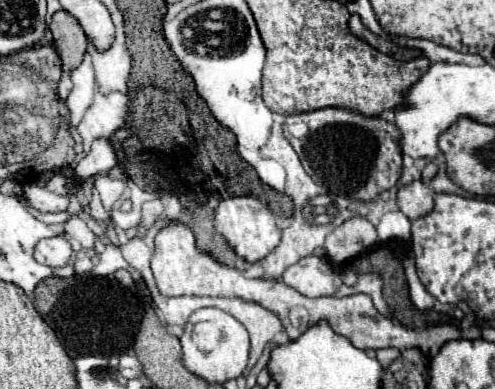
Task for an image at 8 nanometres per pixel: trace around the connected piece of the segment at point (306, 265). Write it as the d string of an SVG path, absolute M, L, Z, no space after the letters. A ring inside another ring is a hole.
M308 255L300 259L298 263L290 265L284 271L282 281L306 297L336 295L336 291L342 285L342 279L332 269L332 265L326 259L316 255ZM332 273L334 273L334 291L332 291Z

